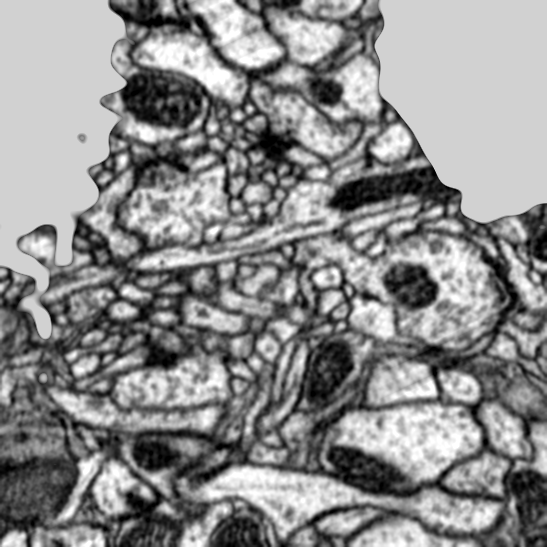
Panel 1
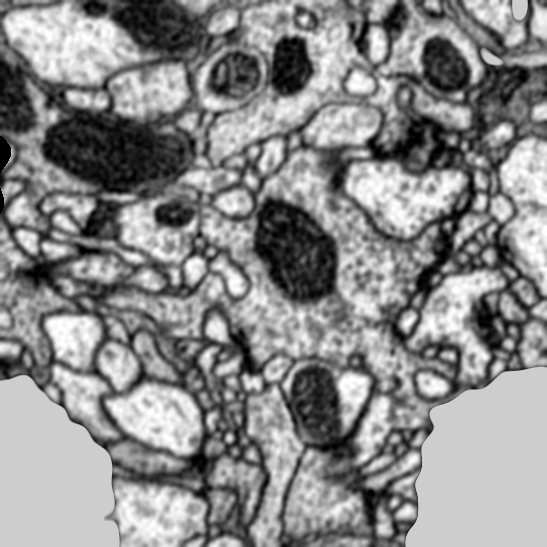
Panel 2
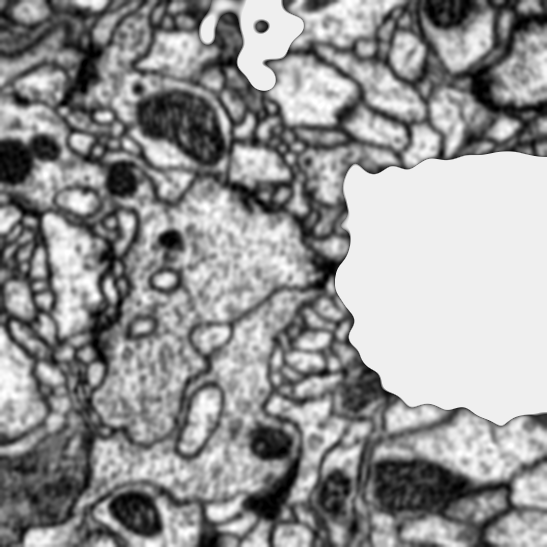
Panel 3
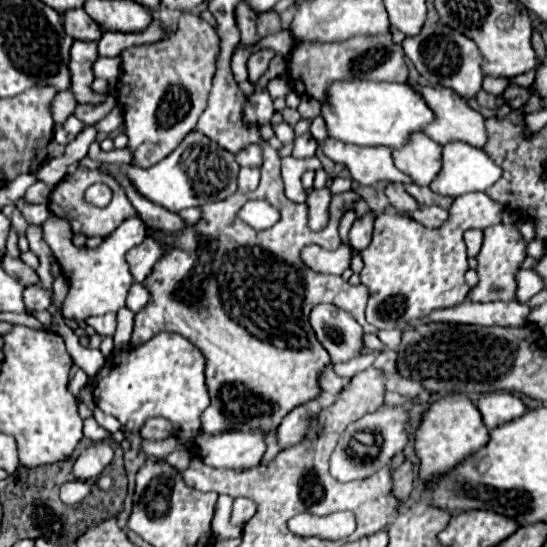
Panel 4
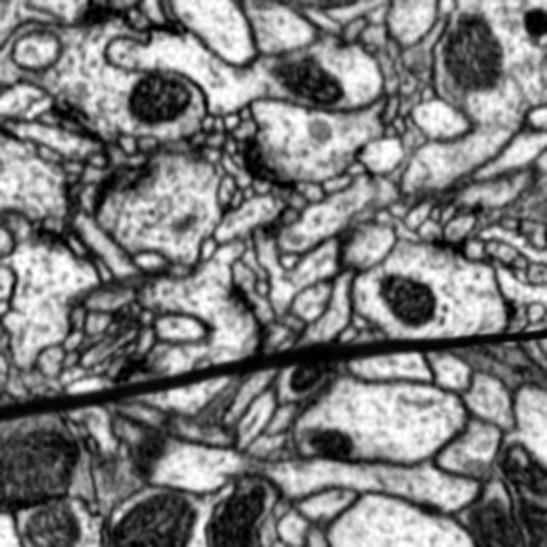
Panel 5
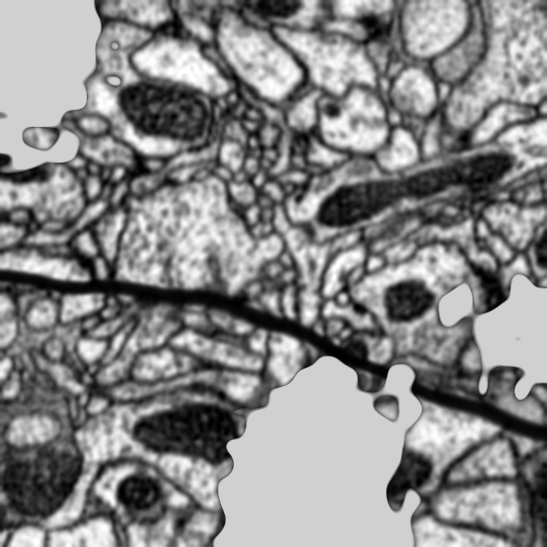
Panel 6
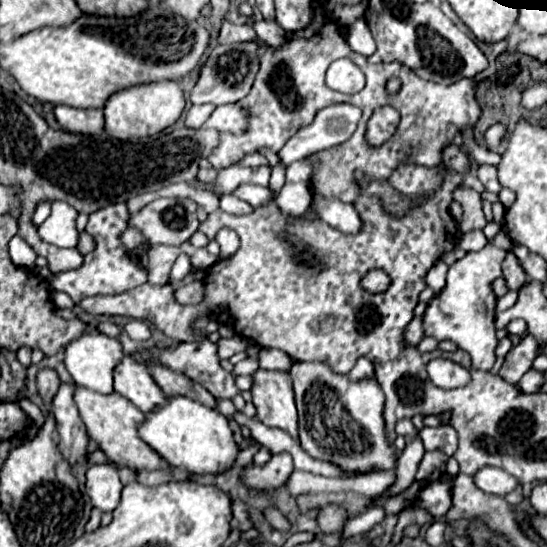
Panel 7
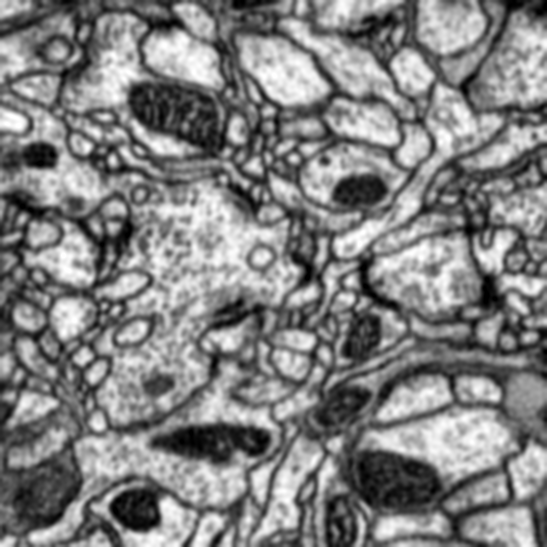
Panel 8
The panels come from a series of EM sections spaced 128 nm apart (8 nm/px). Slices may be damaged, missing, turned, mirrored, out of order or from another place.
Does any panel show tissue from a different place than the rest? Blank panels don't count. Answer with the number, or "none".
none

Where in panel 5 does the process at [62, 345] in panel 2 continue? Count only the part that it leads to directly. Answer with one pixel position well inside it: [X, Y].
[382, 157]

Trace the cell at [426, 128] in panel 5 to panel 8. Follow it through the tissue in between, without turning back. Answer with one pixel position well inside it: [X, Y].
[414, 77]

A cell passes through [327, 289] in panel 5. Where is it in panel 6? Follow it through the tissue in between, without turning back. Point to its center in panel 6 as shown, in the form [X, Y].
[335, 277]

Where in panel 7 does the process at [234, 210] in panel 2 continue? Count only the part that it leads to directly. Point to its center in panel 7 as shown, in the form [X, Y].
[232, 203]

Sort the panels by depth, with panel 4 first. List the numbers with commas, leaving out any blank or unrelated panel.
4, 2, 7, 3, 8, 6, 1, 5

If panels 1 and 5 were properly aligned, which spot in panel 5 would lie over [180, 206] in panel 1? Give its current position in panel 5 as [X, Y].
[182, 221]

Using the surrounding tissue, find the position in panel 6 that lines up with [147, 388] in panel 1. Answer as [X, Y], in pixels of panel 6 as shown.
[153, 368]

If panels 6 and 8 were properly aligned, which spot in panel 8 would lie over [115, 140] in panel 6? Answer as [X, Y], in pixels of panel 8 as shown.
[118, 131]

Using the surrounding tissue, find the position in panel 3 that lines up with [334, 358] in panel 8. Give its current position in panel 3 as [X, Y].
[334, 358]

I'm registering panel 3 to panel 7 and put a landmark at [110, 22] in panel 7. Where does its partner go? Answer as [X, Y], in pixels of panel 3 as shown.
[475, 496]

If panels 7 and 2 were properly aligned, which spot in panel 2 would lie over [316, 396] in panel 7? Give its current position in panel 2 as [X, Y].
[308, 399]

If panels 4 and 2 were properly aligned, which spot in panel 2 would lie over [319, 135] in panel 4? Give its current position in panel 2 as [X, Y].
[198, 398]

